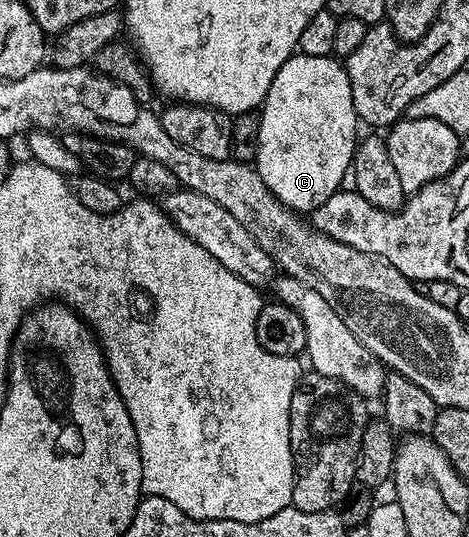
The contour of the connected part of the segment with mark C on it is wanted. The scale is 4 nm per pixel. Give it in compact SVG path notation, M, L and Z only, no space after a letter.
M302 54L290 56L285 62L285 66L281 66L281 70L277 70L277 78L273 78L273 86L269 86L269 94L262 102L261 115L259 117L259 145L257 146L257 154L255 155L253 166L258 170L261 182L265 182L265 186L269 186L271 193L286 208L292 208L293 211L300 214L310 214L314 212L317 206L321 206L326 202L333 193L340 191L344 187L343 179L346 176L348 179L351 172L351 159L355 157L357 143L355 131L358 128L361 128L361 121L353 106L353 90L349 86L346 67L338 59L331 56L304 56Z

